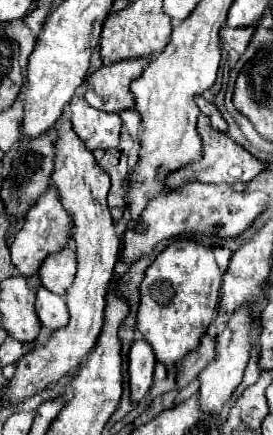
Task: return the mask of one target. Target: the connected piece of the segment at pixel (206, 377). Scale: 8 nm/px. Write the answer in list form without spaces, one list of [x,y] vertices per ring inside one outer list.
[[[237,311],[233,313],[233,317],[229,319],[225,331],[217,337],[217,361],[213,361],[209,367],[205,367],[199,373],[199,409],[207,415],[219,415],[223,405],[229,401],[231,393],[235,391],[235,387],[241,383],[243,379],[243,369],[247,367],[249,361],[249,331],[251,331],[251,317],[247,315],[247,311]]]

